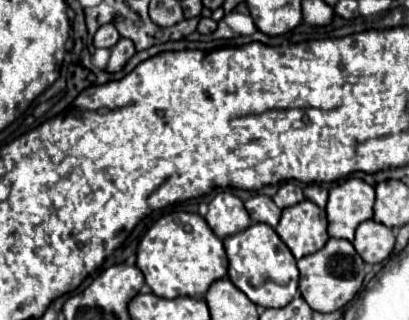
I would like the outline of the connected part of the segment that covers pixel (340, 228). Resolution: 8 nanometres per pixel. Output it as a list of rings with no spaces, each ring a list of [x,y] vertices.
[[[347,179],[329,191],[327,219],[329,235],[353,241],[359,223],[373,217],[375,189],[361,179]]]

